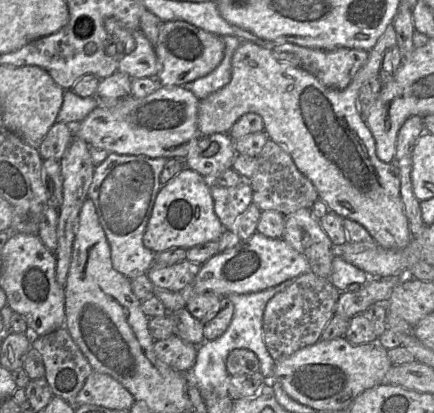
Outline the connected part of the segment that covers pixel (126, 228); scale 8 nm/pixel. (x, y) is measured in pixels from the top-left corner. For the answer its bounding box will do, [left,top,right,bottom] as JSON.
[88,153,168,280]

